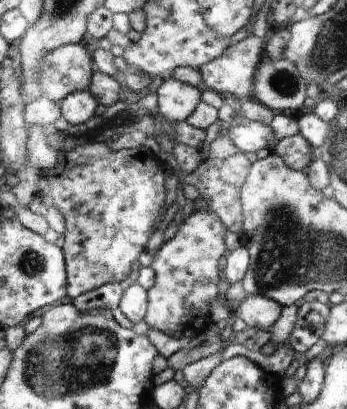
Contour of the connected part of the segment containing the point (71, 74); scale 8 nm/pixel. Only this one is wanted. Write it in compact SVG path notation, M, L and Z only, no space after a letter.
M68 44L56 48L41 68L41 86L46 97L62 101L75 91L91 85L92 57L82 44Z

